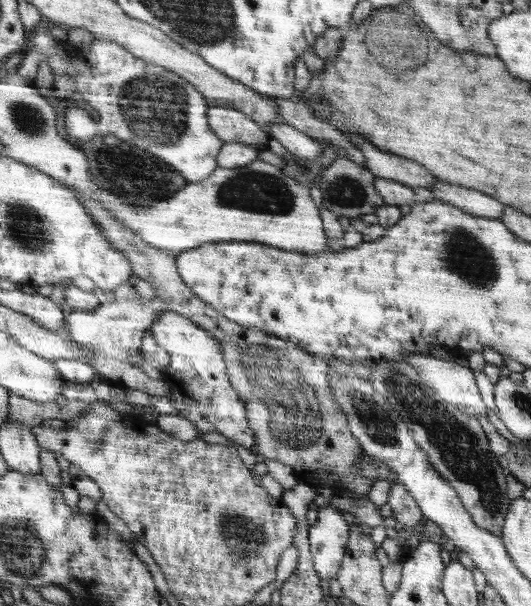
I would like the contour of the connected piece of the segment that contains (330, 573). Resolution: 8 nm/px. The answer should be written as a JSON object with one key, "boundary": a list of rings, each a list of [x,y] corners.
{"boundary":[[[320,503],[315,524],[309,526],[310,550],[314,569],[324,582],[335,583],[343,557],[346,555],[350,527],[338,508]]]}

